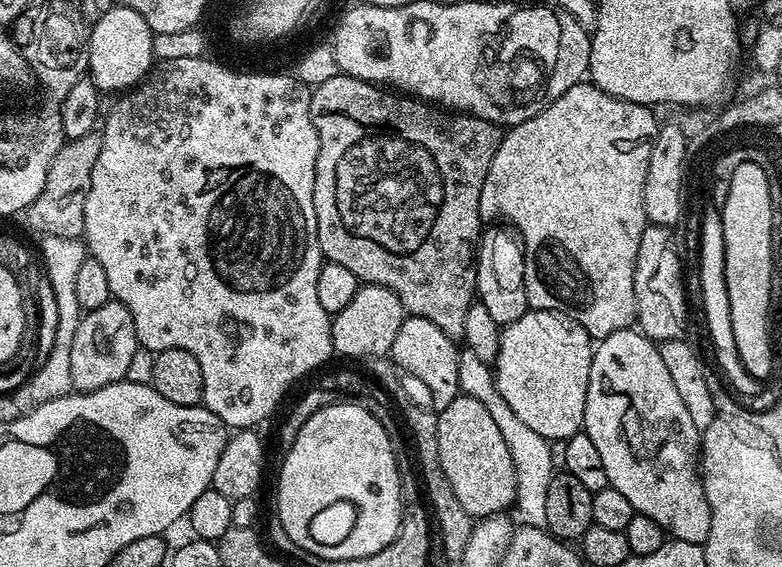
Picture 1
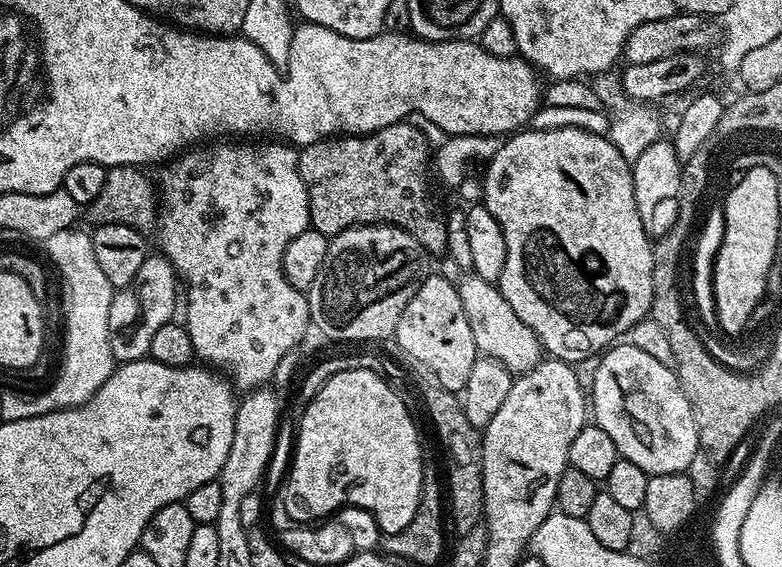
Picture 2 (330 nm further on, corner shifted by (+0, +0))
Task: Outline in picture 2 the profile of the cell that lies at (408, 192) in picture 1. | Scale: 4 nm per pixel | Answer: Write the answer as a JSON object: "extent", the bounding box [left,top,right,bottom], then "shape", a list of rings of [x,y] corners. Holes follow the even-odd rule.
{"extent":[299,122,448,254],"shape":[[[401,122],[399,124],[391,124],[377,132],[367,134],[341,134],[335,138],[320,140],[316,144],[305,144],[299,149],[300,153],[300,173],[302,174],[302,182],[308,191],[308,218],[311,227],[322,235],[329,238],[337,236],[342,230],[353,228],[356,224],[392,224],[396,228],[406,230],[415,238],[429,254],[436,252],[443,253],[448,246],[446,238],[447,223],[443,219],[436,217],[436,208],[432,205],[432,196],[428,193],[428,172],[430,176],[430,145],[428,139],[424,136],[423,127],[415,128],[412,122]]]}

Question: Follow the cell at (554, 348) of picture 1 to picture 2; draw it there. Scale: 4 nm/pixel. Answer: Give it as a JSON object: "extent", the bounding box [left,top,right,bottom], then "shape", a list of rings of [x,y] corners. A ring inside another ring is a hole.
{"extent":[458,274,542,374],"shape":[[[464,274],[458,280],[462,310],[466,310],[466,318],[470,322],[470,330],[474,330],[474,342],[477,353],[502,362],[513,374],[529,372],[542,359],[540,340],[514,310],[510,310],[510,302],[502,298],[496,284],[486,282],[474,274]]]}

